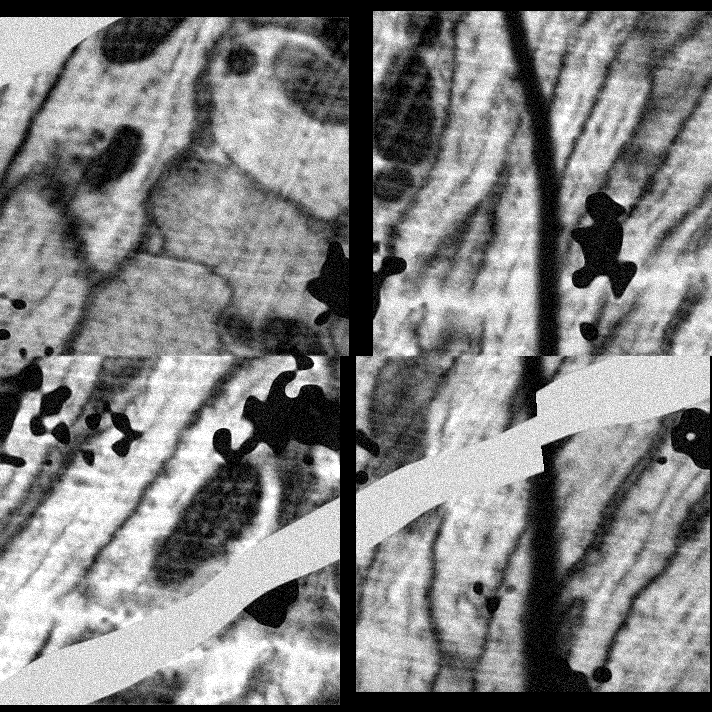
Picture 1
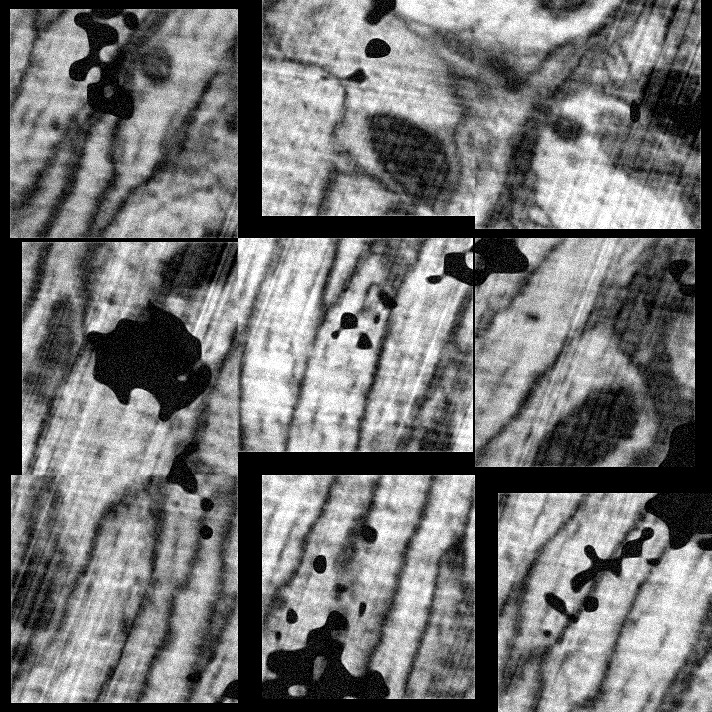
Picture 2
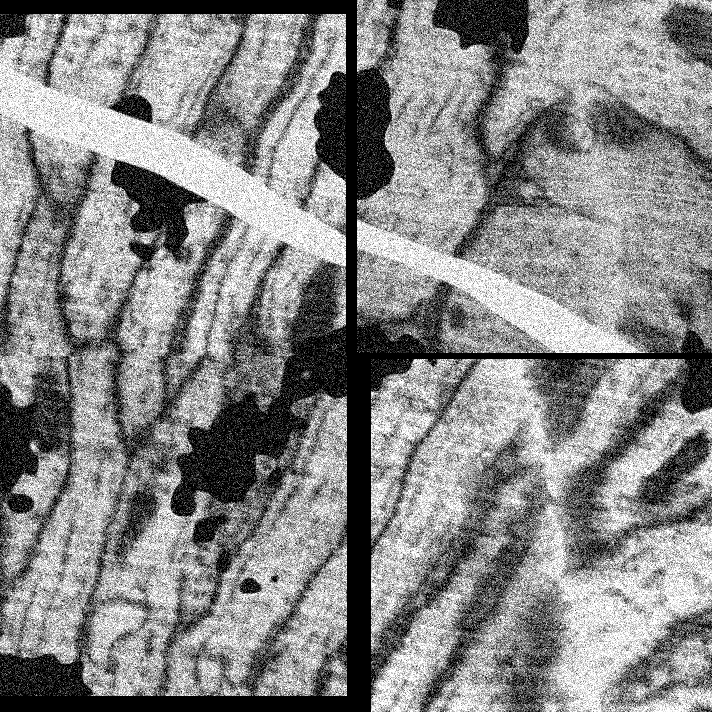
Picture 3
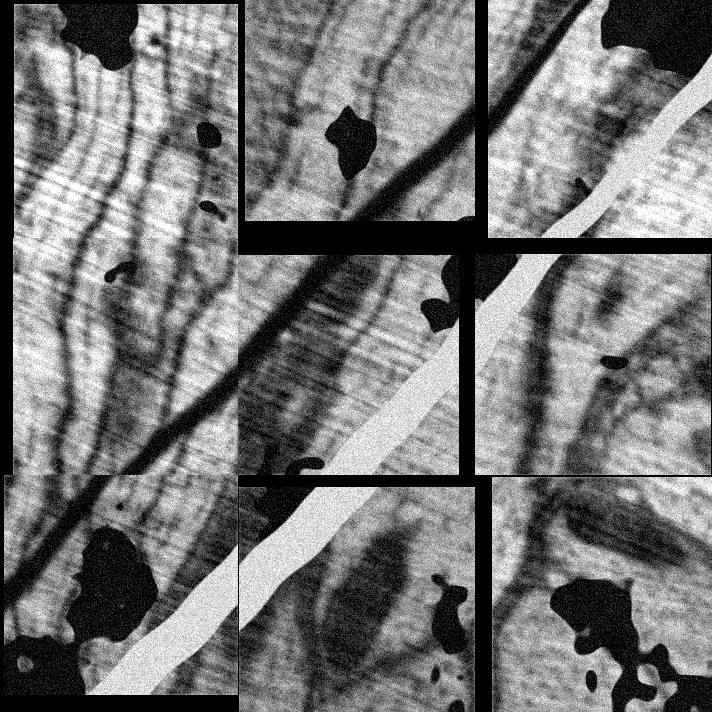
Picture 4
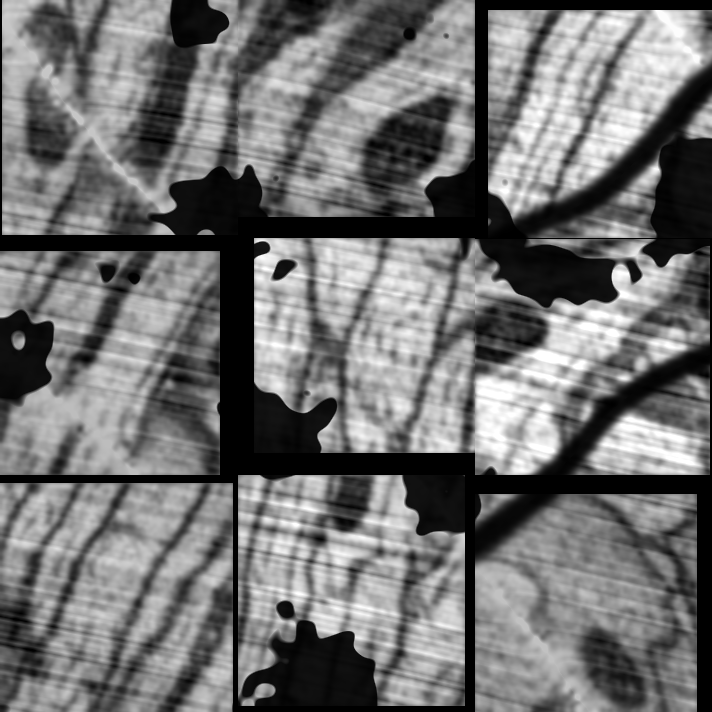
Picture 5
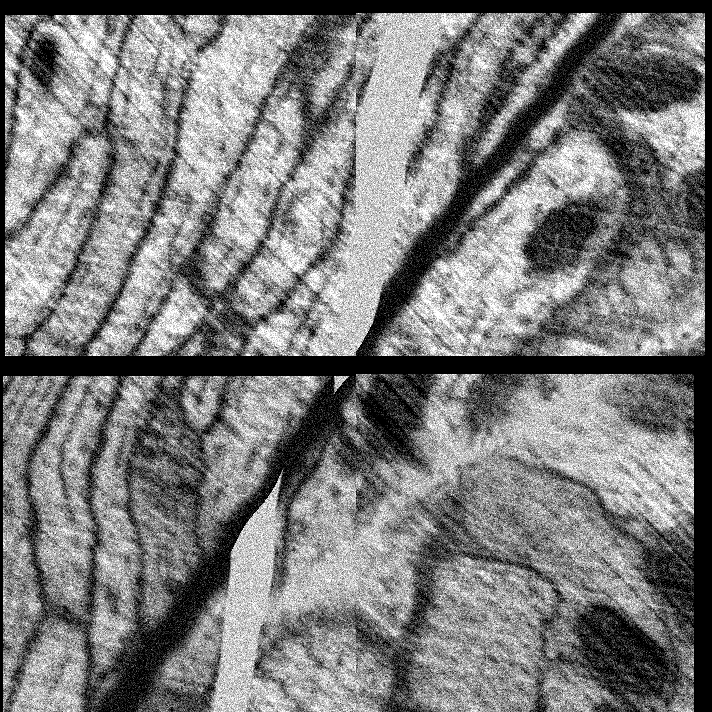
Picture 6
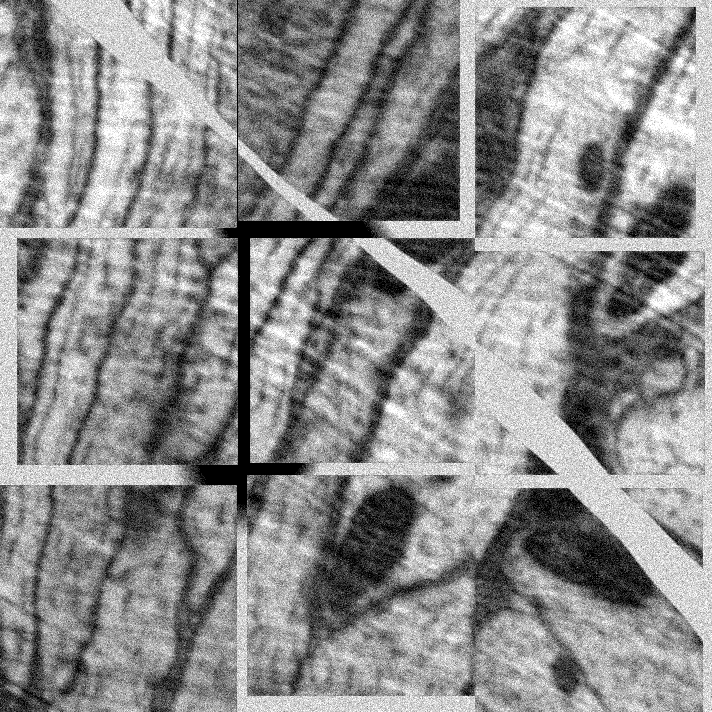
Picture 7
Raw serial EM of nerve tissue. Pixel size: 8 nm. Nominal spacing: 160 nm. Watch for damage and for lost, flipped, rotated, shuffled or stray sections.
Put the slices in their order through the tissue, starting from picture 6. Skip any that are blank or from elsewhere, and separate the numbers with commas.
6, 2, 1, 5, 3, 4, 7

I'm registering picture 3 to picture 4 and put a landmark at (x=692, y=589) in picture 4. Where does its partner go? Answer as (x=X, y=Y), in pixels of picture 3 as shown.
(x=679, y=181)

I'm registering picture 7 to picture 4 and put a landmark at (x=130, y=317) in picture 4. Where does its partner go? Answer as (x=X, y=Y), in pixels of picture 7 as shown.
(x=124, y=324)

